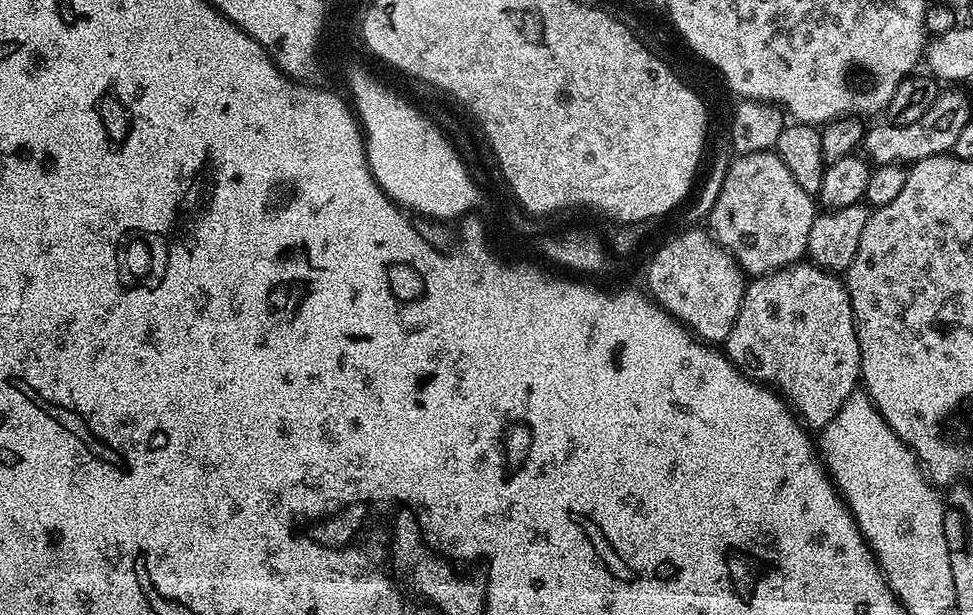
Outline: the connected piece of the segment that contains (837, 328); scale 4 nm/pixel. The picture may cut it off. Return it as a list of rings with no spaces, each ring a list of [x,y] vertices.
[[[797,262],[788,265],[787,268],[779,268],[777,272],[772,272],[768,276],[755,277],[744,289],[742,306],[738,310],[736,324],[730,330],[726,341],[726,355],[733,364],[742,369],[745,376],[755,380],[758,384],[765,385],[779,392],[787,400],[789,408],[796,413],[797,417],[809,429],[819,430],[825,428],[834,418],[834,414],[838,414],[838,410],[842,410],[842,402],[846,402],[846,398],[850,398],[850,394],[857,391],[858,385],[861,383],[860,347],[858,346],[856,323],[854,322],[854,314],[850,306],[850,298],[848,297],[845,281],[839,275],[826,272],[822,268],[817,268],[811,262]]]

